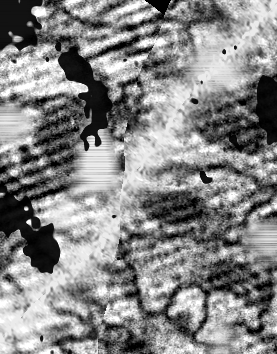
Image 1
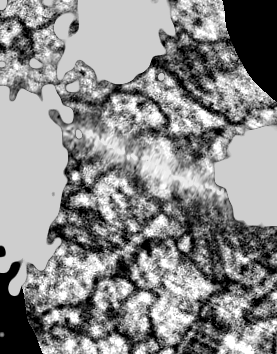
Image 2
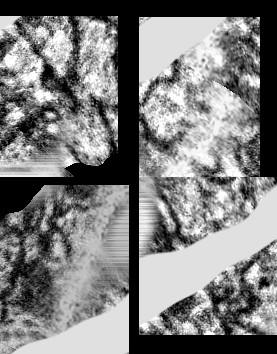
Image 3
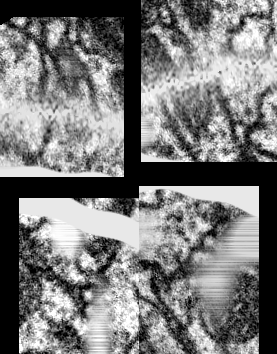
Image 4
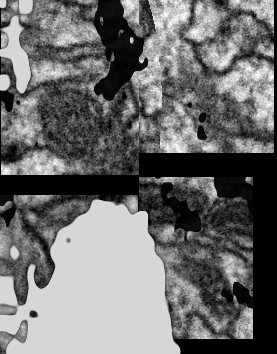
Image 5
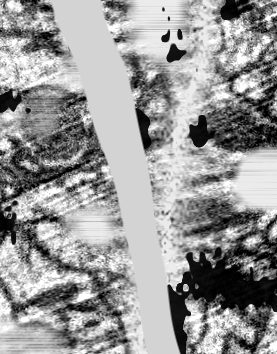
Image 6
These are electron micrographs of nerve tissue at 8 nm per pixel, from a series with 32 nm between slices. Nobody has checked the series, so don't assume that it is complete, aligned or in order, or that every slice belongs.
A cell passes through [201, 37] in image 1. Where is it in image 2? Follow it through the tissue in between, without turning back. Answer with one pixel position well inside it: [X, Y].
[135, 324]

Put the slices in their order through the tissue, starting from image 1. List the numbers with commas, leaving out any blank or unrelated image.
1, 6, 3, 4, 5, 2

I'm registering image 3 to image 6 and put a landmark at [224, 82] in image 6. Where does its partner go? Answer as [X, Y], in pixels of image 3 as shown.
[0, 327]

